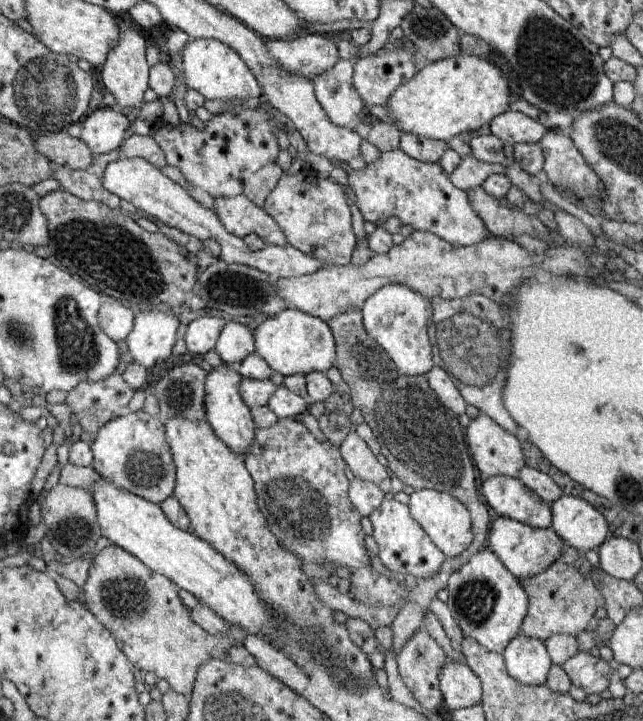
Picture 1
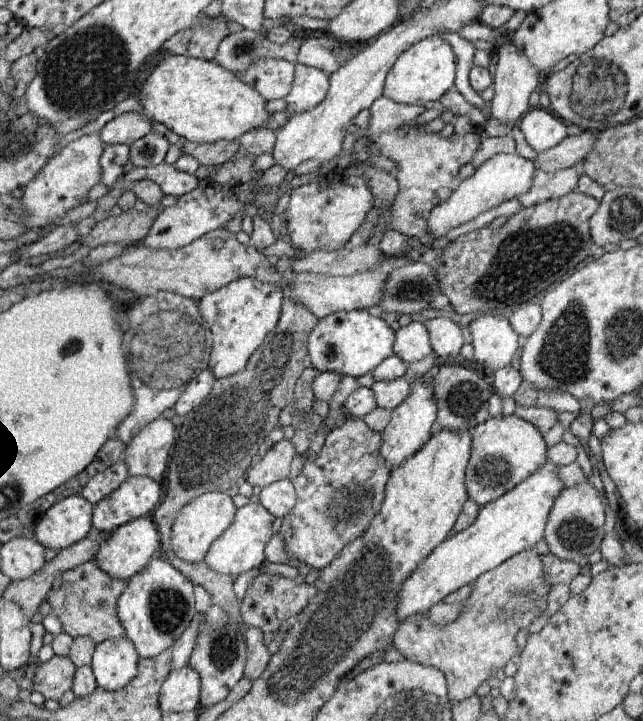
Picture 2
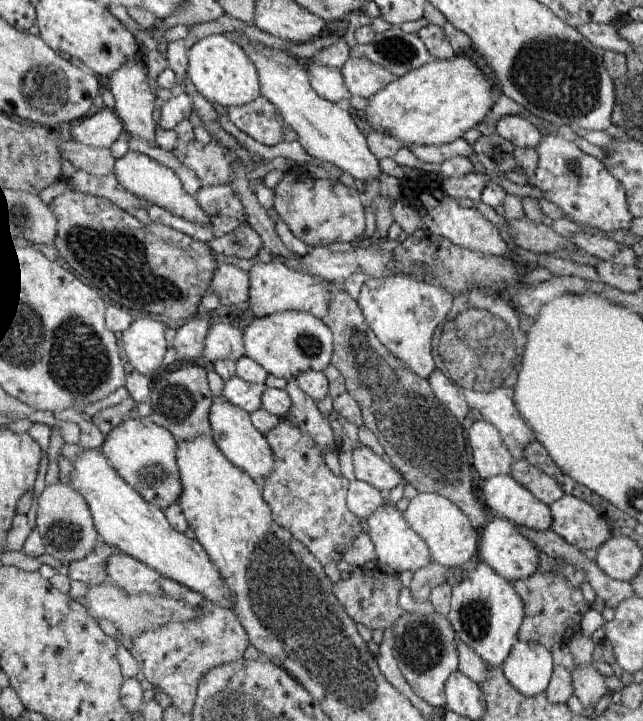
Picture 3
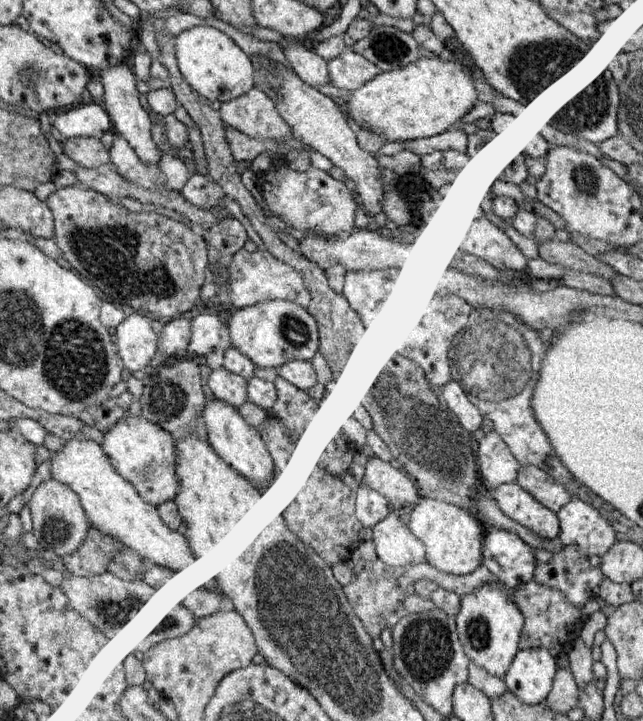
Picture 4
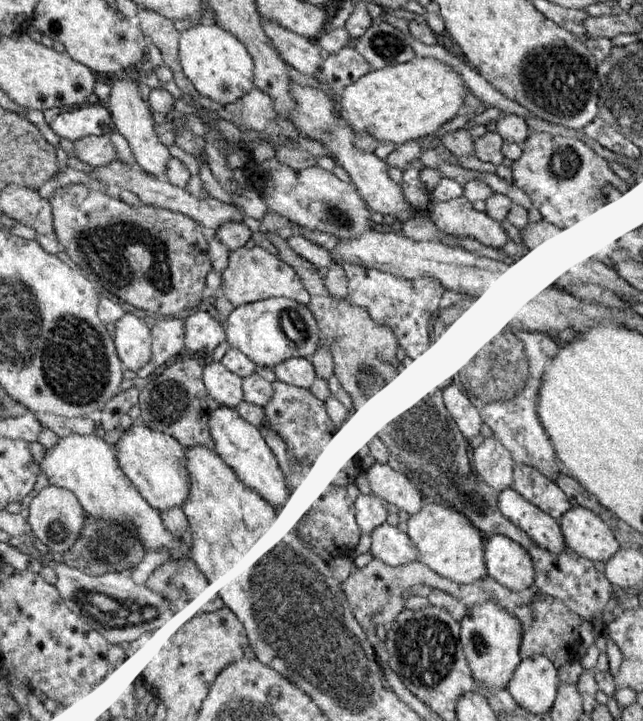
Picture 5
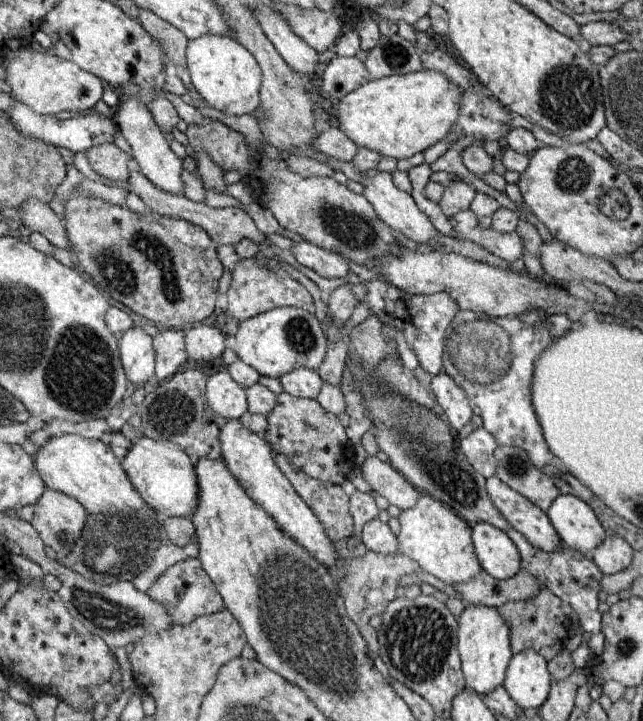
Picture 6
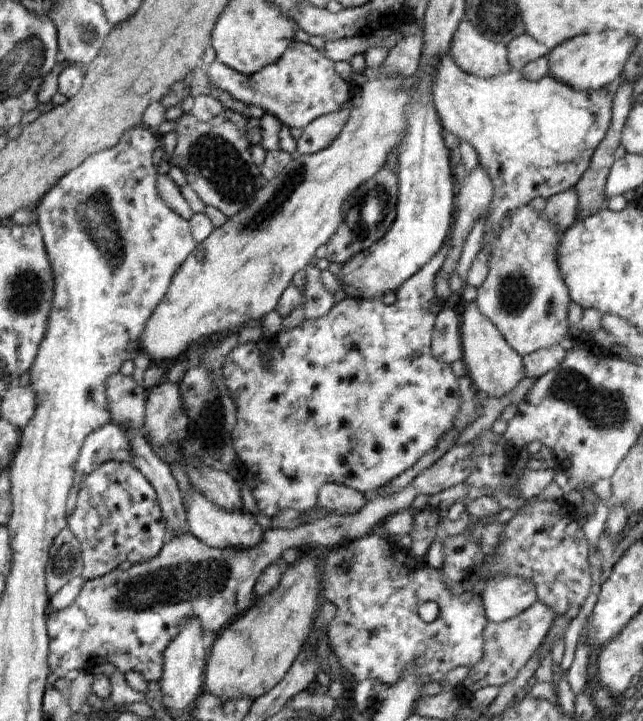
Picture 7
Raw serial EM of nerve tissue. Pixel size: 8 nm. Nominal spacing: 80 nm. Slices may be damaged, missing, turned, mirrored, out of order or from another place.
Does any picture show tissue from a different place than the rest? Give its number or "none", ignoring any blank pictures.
7

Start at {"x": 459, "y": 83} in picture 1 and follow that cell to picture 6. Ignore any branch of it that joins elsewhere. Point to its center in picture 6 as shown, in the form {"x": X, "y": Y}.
{"x": 400, "y": 116}

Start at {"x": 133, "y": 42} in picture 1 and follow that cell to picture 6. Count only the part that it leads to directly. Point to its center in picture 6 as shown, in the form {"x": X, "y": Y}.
{"x": 152, "y": 156}

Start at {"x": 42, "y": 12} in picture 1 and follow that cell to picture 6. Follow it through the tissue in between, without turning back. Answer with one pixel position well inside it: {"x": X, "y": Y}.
{"x": 108, "y": 43}

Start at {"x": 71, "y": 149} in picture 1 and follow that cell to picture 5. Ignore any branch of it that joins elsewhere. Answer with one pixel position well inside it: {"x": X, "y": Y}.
{"x": 93, "y": 152}

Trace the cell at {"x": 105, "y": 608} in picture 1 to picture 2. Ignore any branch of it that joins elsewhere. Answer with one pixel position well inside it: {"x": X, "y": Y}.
{"x": 470, "y": 650}

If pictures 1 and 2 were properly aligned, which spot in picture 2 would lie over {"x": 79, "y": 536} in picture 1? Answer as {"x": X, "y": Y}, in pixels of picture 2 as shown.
{"x": 563, "y": 536}

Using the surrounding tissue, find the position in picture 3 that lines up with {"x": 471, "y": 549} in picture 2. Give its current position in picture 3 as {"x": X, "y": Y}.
{"x": 171, "y": 549}

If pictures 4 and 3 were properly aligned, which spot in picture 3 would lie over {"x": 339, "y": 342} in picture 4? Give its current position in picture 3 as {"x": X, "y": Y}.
{"x": 352, "y": 352}

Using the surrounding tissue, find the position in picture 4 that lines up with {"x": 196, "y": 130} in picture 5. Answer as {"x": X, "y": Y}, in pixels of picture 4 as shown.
{"x": 193, "y": 131}

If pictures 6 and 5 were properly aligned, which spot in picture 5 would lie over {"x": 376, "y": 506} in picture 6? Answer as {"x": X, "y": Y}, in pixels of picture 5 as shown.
{"x": 383, "y": 514}

